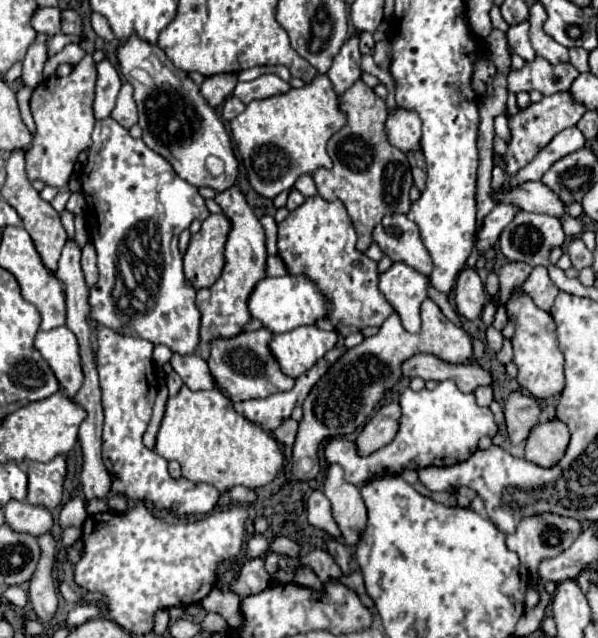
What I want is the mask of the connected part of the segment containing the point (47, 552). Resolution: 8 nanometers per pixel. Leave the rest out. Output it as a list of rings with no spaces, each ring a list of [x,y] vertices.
[[[50,532],[44,536],[38,536],[40,544],[40,564],[36,564],[36,572],[32,574],[30,588],[28,588],[28,600],[42,620],[50,620],[58,608],[58,598],[56,598],[56,584],[52,578],[54,570],[54,556],[56,556],[56,540]]]

